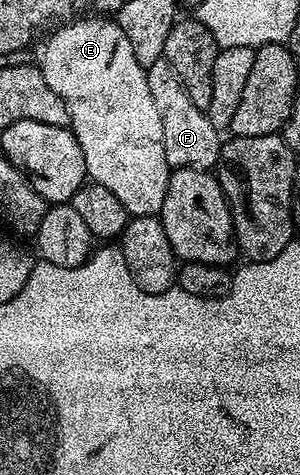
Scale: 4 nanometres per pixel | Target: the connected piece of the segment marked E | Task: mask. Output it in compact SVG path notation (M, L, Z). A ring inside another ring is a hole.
M92 16L56 28L45 45L39 68L49 89L57 93L69 109L70 128L85 156L88 178L109 189L125 205L130 216L156 216L164 204L171 168L165 159L161 117L149 90L146 68L137 61L129 37L116 20Z

